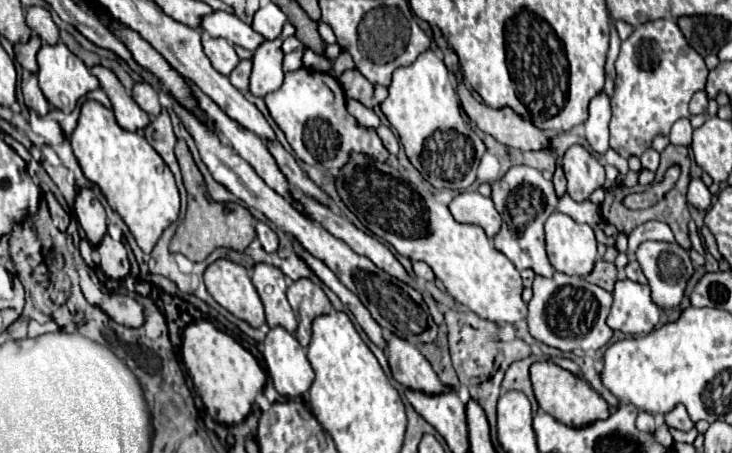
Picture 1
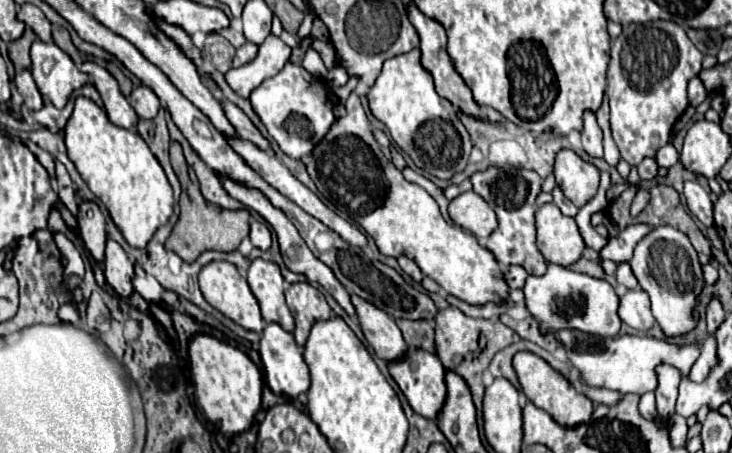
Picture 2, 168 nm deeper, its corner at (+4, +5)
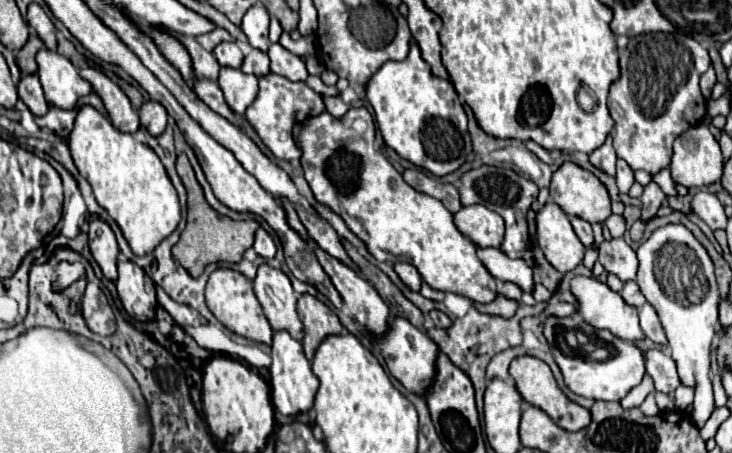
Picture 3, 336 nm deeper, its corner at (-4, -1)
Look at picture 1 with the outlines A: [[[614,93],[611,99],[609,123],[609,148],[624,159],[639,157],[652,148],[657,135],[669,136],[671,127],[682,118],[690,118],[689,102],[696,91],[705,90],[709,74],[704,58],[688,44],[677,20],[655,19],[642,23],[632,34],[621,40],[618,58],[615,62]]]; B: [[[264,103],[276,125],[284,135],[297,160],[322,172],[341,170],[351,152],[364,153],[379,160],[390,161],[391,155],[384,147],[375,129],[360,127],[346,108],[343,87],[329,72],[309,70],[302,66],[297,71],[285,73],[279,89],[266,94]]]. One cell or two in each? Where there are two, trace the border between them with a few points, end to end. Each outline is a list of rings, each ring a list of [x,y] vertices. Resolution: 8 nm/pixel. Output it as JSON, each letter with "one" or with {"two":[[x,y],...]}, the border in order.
{"A":"one","B":"one"}

